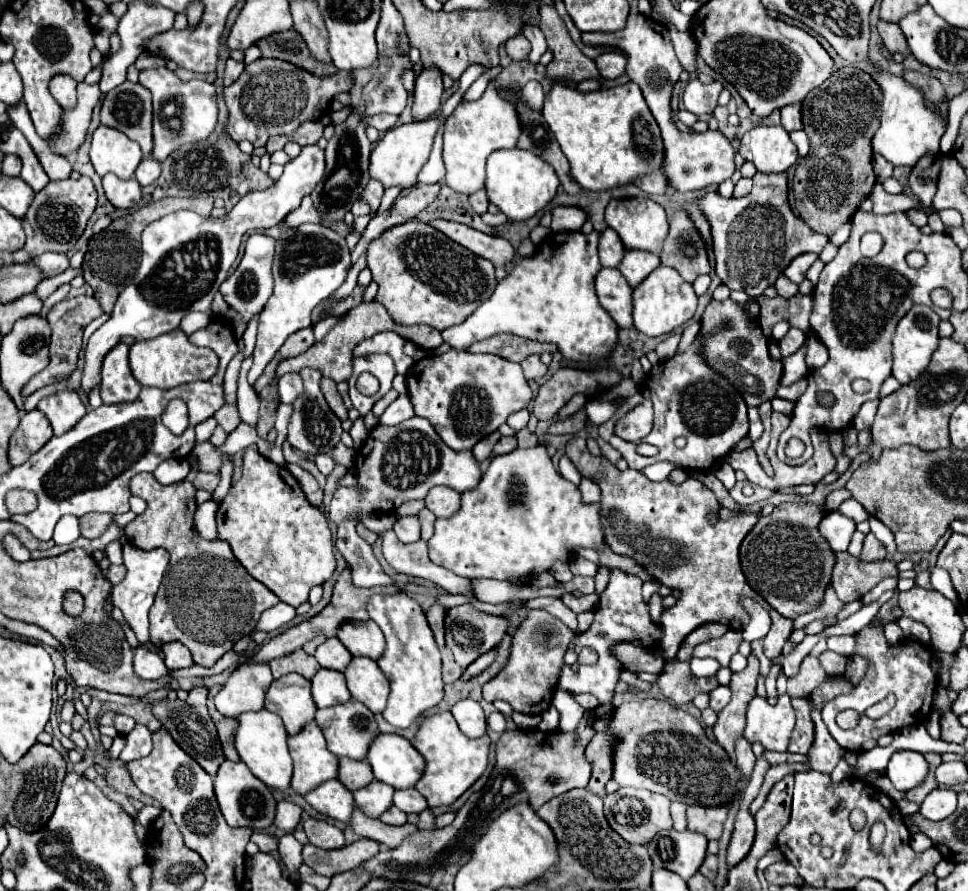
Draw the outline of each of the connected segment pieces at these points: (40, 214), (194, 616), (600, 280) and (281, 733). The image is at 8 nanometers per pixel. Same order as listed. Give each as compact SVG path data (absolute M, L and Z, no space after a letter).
M80 177L78 181L74 179L50 181L40 193L36 193L28 213L22 219L22 227L26 231L26 245L24 249L14 253L14 261L24 263L46 251L56 253L72 251L94 209L96 209L96 189L90 177Z
M140 473L132 477L130 481L132 495L142 497L148 507L142 515L138 515L132 523L126 525L126 537L128 543L138 549L150 551L156 547L162 547L170 553L170 565L164 575L164 583L156 595L156 601L150 609L150 643L162 645L170 641L180 641L186 645L194 657L194 663L212 667L226 651L232 649L236 641L240 641L244 635L250 635L262 615L262 611L274 607L280 603L280 599L262 583L258 583L252 575L246 573L246 569L240 565L240 561L234 557L230 545L226 541L204 541L198 537L194 529L194 511L196 511L196 487L190 481L180 481L172 485L160 485L152 473Z
M602 267L594 279L600 305L612 315L618 327L632 327L632 287L618 269Z
M260 709L260 711L252 711L252 713L242 713L238 717L238 731L234 735L234 747L240 755L240 759L252 771L252 775L256 775L268 787L286 789L290 785L292 759L290 759L290 753L286 747L286 739L288 739L288 733L282 725L282 719L276 713Z

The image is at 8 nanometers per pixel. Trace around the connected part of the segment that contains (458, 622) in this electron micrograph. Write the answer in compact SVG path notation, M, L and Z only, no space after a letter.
M472 605L452 607L446 615L446 647L454 653L456 663L466 669L500 643L506 627L504 617L480 613Z

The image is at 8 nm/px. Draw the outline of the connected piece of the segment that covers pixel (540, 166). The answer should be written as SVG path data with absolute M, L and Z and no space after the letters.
M500 149L492 151L486 163L486 191L490 203L498 205L502 213L508 215L510 221L524 221L544 209L558 189L558 177L546 161L540 161L534 153L524 149Z

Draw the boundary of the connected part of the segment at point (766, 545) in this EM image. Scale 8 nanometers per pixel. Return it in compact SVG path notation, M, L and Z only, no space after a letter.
M782 503L774 513L760 517L740 547L742 571L750 587L788 619L816 609L830 585L836 553L818 531L824 513L824 507L814 503Z

